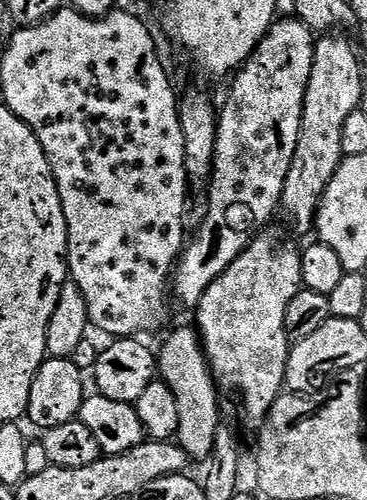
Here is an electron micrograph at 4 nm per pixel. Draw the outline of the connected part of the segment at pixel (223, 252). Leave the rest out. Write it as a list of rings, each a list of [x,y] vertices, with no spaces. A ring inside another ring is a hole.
[[[289,18],[290,20],[275,19],[270,29],[266,32],[266,37],[261,40],[254,48],[254,53],[248,57],[245,64],[237,69],[236,75],[233,77],[234,85],[230,88],[230,97],[226,100],[226,105],[221,105],[218,113],[218,133],[216,134],[216,150],[214,151],[214,173],[210,175],[210,182],[205,189],[206,195],[206,213],[202,216],[202,225],[194,232],[194,237],[187,239],[184,244],[184,251],[178,257],[177,265],[174,269],[172,277],[172,292],[184,307],[190,310],[197,309],[200,298],[204,294],[204,290],[208,290],[208,286],[212,284],[240,256],[242,251],[247,248],[251,240],[267,227],[266,224],[274,216],[274,211],[279,211],[282,202],[282,191],[284,190],[284,182],[288,170],[292,166],[292,158],[296,154],[296,142],[300,138],[300,126],[302,125],[302,107],[304,106],[304,98],[308,90],[308,78],[312,74],[312,62],[314,61],[314,46],[316,43],[315,33],[310,31],[310,27],[303,20],[297,18]]]

